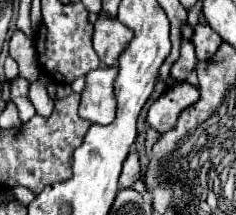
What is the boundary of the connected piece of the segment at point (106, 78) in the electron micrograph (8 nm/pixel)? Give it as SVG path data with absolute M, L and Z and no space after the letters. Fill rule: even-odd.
M100 67L86 75L86 87L82 91L80 117L90 123L106 125L116 115L114 103L114 79L118 67Z

